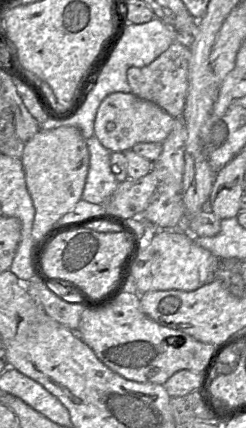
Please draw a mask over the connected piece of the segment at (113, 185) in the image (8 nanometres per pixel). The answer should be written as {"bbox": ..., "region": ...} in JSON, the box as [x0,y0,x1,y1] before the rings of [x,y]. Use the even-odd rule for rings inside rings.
{"bbox":[81,136,119,205],"region":[[[95,136],[88,138],[86,144],[89,151],[89,168],[81,199],[102,205],[113,194],[119,183],[110,169],[112,152]]]}

